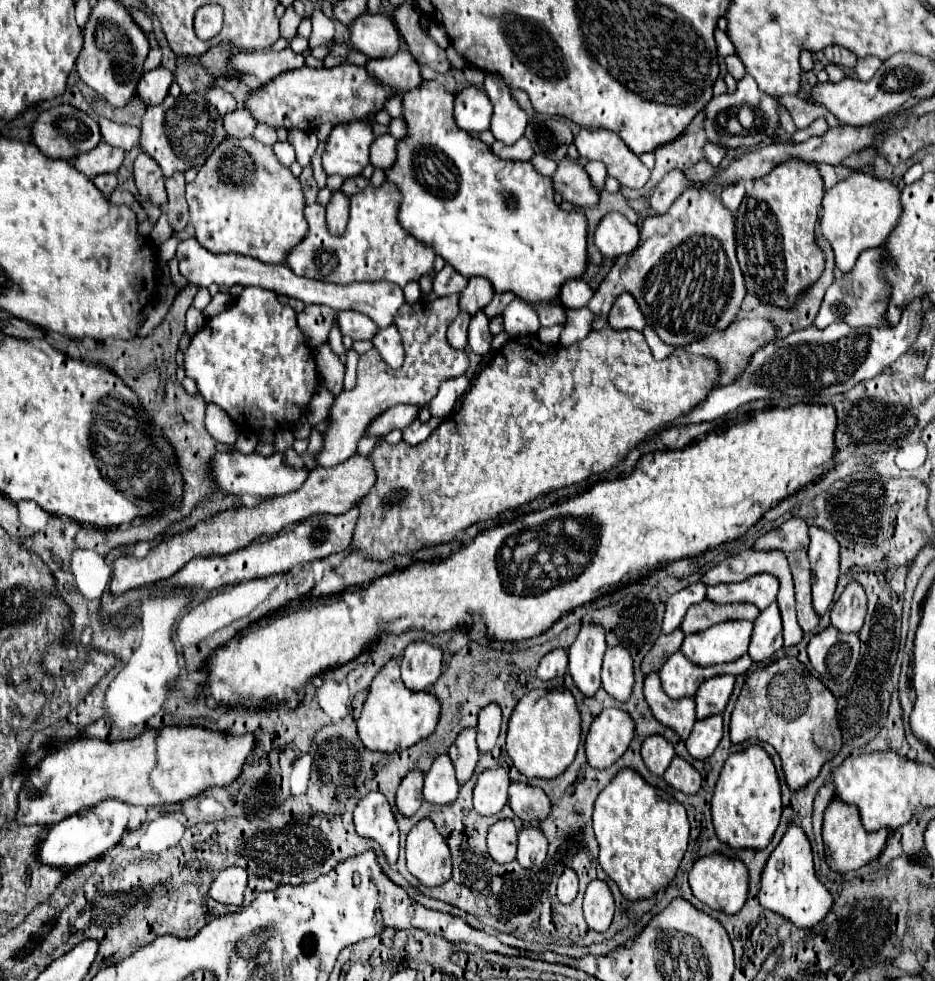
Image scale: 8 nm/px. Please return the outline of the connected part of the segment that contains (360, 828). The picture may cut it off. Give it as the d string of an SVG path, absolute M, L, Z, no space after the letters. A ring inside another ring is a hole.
M368 792L360 798L354 810L356 832L364 838L376 840L388 858L390 864L396 864L398 858L398 824L392 814L392 806L380 792Z

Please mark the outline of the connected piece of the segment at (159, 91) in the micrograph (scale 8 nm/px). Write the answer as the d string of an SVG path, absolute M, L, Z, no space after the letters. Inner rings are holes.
M158 66L156 70L144 72L140 82L138 82L138 86L136 86L136 96L146 106L160 104L168 96L168 88L170 88L172 80L174 80L174 76L162 66Z

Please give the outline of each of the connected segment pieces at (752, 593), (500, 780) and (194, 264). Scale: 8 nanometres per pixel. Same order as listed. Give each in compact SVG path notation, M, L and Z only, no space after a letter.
M756 574L744 582L708 586L706 598L716 604L750 602L758 606L758 610L766 610L776 600L778 590L780 590L780 582L776 582L776 576Z
M504 768L484 770L474 786L474 808L482 816L498 814L508 800L510 778Z
M194 236L188 238L188 240L182 240L178 244L176 258L178 258L178 264L180 264L180 274L190 284L196 284L196 286L218 284L218 286L226 286L226 288L230 288L234 284L260 286L264 290L272 290L272 292L278 292L278 294L298 298L306 304L326 304L326 306L334 308L336 312L340 312L340 310L358 310L358 312L366 314L368 318L372 318L372 322L378 328L392 326L396 314L406 304L402 288L392 284L392 282L374 282L374 284L364 282L364 284L348 284L348 286L316 282L316 280L308 280L308 278L300 278L300 276L292 274L292 270L288 266L282 266L282 264L264 264L260 260L238 256L238 254L212 254L210 250L204 250L204 246L200 246L200 242L194 240Z

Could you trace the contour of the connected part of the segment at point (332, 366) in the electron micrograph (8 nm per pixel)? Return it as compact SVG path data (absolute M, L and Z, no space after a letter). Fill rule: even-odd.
M324 344L324 346L318 348L318 354L316 354L316 366L318 366L318 374L322 376L324 388L328 388L328 390L336 396L336 392L342 390L344 364L338 360L336 354L332 354L332 350L330 350L328 344Z

